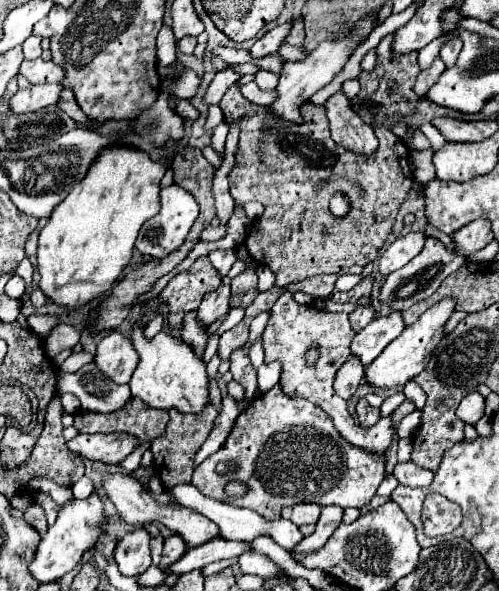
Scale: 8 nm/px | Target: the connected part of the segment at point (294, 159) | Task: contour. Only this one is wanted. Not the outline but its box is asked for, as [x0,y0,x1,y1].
[219,82,413,286]

